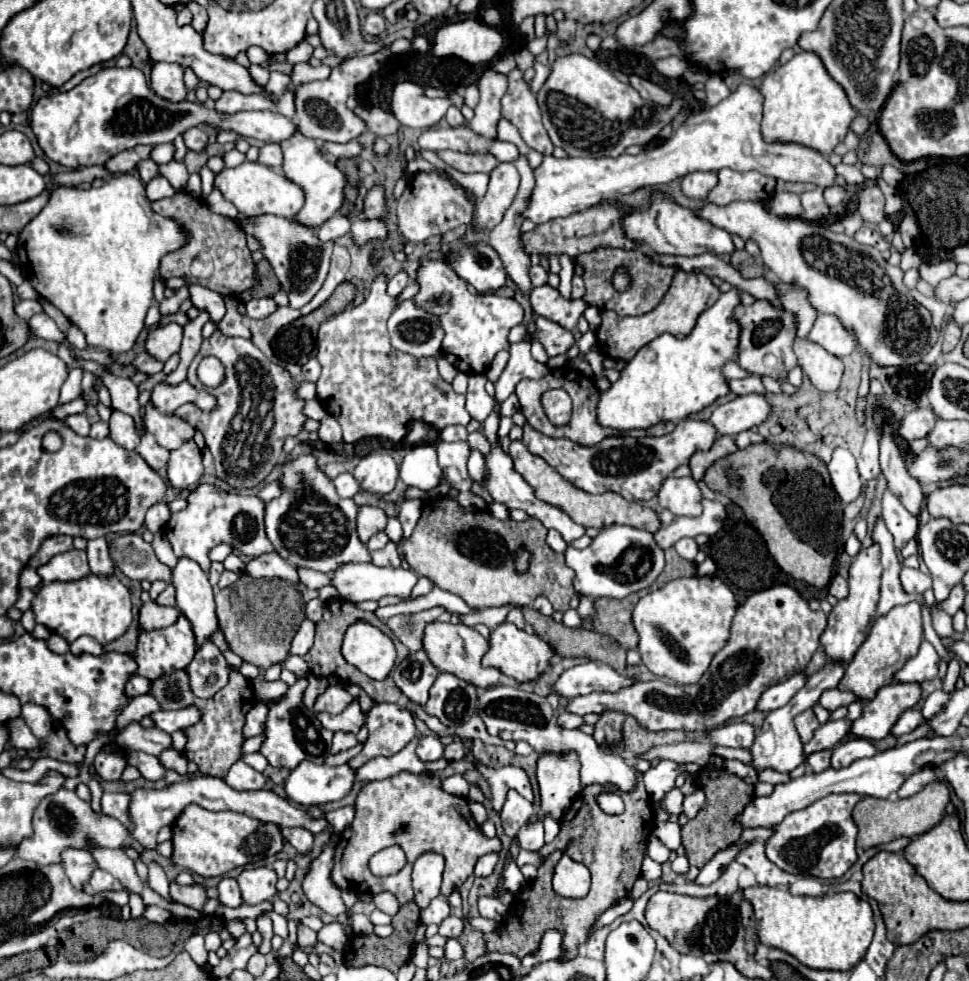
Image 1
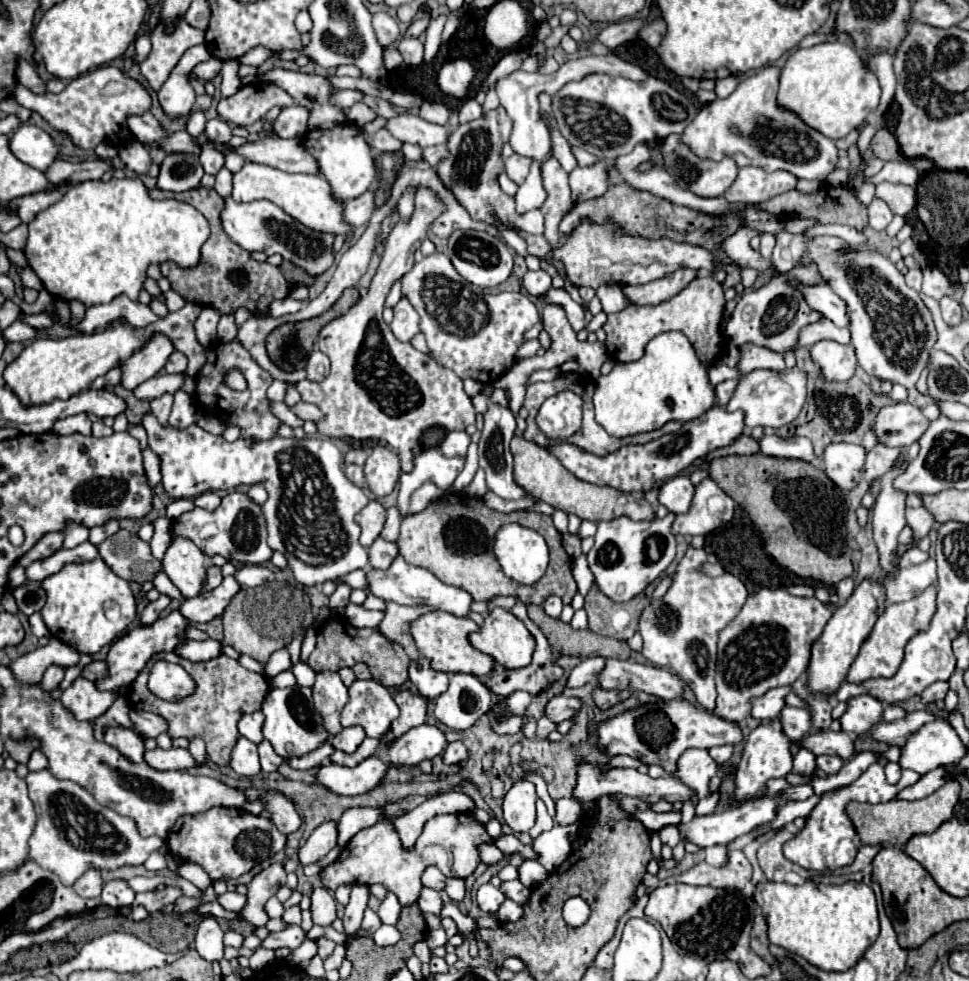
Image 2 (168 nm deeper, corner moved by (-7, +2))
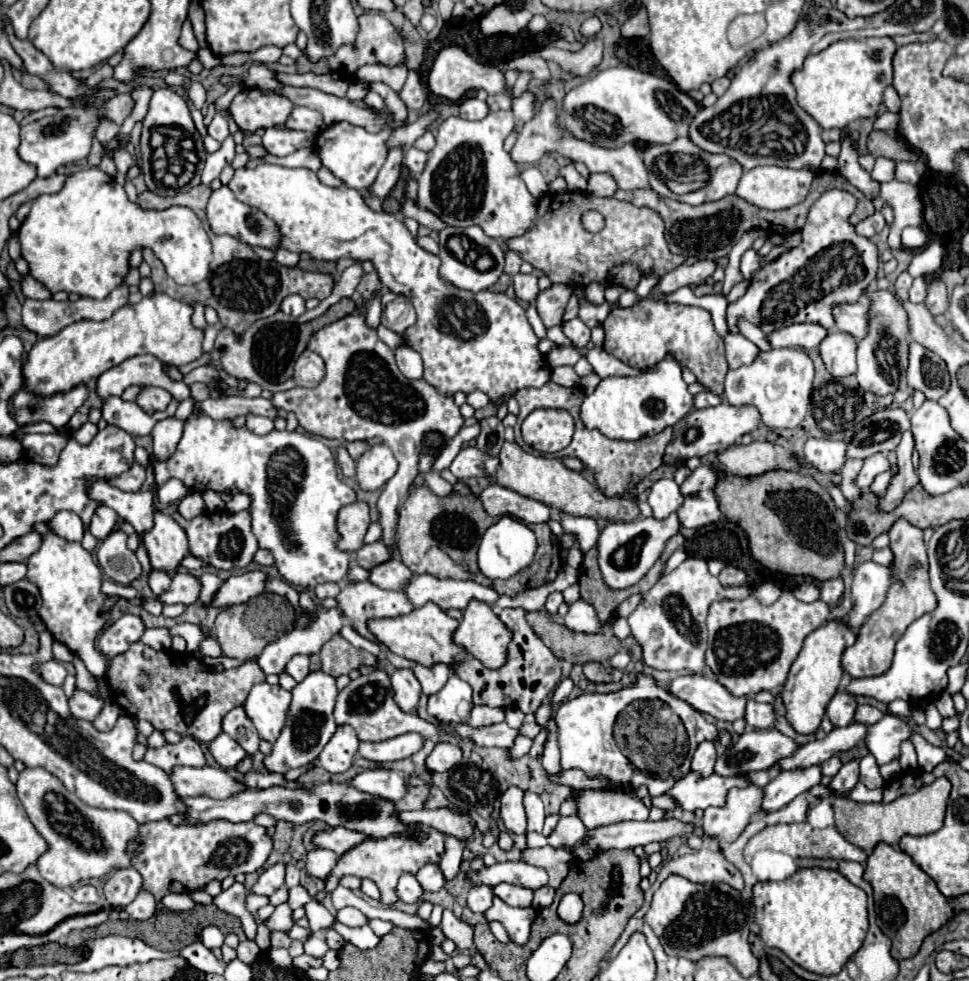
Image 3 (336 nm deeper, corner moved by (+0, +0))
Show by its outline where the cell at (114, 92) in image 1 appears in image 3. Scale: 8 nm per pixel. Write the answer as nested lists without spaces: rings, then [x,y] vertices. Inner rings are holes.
[[[295,106],[293,112],[289,114],[285,126],[291,130],[307,130],[313,134],[319,134],[325,128],[321,114],[317,110],[307,108],[307,106]]]

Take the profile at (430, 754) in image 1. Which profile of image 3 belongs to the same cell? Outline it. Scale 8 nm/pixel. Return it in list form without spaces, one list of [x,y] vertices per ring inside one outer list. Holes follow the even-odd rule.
[[[407,732],[403,736],[395,736],[383,742],[361,742],[359,754],[367,760],[383,764],[383,762],[395,762],[395,760],[409,758],[415,752],[419,752],[423,744],[425,744],[423,736],[419,736],[417,732]]]

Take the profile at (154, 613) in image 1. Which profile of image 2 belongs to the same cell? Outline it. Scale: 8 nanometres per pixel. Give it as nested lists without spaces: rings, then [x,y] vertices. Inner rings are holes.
[[[226,576],[218,588],[198,594],[198,598],[184,600],[180,612],[190,622],[210,622],[212,618],[222,616],[224,608],[230,604],[240,588],[242,586],[238,586],[238,580],[234,576]]]

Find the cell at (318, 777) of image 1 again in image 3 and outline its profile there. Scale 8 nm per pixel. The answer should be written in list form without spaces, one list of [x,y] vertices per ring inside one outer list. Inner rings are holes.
[[[373,768],[373,770],[363,770],[359,772],[349,786],[385,798],[385,800],[399,800],[405,794],[405,782],[403,774],[397,770],[385,770],[385,768]]]

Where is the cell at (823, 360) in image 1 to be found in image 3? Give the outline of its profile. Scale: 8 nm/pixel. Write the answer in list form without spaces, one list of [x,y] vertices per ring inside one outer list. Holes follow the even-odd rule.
[[[829,332],[829,336],[819,344],[819,354],[827,372],[841,380],[855,374],[855,338],[843,332]]]

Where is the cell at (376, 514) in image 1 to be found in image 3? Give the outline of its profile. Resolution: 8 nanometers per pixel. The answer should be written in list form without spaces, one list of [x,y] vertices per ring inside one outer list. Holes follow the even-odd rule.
[[[355,502],[339,512],[339,548],[355,552],[363,546],[363,536],[371,524],[367,502]]]

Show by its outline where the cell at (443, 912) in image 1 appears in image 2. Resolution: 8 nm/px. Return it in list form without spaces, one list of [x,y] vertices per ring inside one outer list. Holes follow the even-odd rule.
[[[422,888],[420,890],[420,894],[418,894],[418,908],[422,910],[422,912],[432,912],[432,914],[436,914],[436,916],[440,916],[440,910],[442,910],[442,900],[440,900],[440,894],[436,892],[436,890],[432,890],[432,888]]]

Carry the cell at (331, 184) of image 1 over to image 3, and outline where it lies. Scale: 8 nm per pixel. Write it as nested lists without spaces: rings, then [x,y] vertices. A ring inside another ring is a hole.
[[[333,124],[329,128],[325,128],[315,142],[315,150],[323,162],[325,168],[329,168],[347,188],[369,188],[375,182],[375,176],[379,172],[379,168],[383,166],[383,160],[387,158],[387,138],[391,132],[387,132],[387,128],[383,132],[371,134],[365,132],[363,128],[355,128],[351,124]]]

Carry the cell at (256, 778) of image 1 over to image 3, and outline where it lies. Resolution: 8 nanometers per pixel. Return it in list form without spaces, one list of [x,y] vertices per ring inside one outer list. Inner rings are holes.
[[[225,732],[219,734],[209,744],[209,752],[219,762],[219,766],[225,768],[225,770],[237,768],[237,764],[247,756],[247,752],[243,752],[243,748],[239,748],[239,744],[235,740],[231,740],[231,736],[227,736]]]

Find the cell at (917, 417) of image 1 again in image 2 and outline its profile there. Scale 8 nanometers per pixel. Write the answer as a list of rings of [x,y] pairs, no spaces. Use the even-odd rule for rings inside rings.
[[[900,402],[884,406],[872,424],[872,432],[878,442],[888,448],[908,448],[926,432],[930,420],[920,412],[920,408]]]

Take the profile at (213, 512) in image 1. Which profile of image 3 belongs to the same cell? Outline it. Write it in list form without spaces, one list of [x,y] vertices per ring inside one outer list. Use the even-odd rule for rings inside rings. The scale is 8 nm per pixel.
[[[247,510],[231,514],[231,512],[205,512],[195,516],[193,520],[185,520],[179,512],[173,514],[173,520],[185,530],[189,538],[189,550],[193,556],[203,558],[217,570],[239,570],[245,568],[255,552],[259,550],[257,540],[251,532],[251,514]]]

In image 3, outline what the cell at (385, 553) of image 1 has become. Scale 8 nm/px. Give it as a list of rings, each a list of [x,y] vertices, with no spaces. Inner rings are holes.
[[[363,546],[361,550],[357,550],[357,558],[359,558],[359,566],[365,570],[371,570],[377,564],[383,564],[391,558],[387,546]]]

